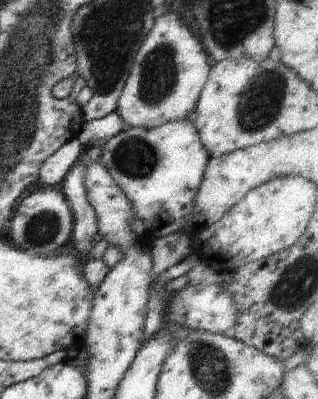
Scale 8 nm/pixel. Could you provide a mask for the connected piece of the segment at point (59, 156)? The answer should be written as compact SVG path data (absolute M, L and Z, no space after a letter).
M77 138L64 143L49 159L46 159L40 167L39 185L43 187L55 187L62 183L66 173L83 157L85 147Z

